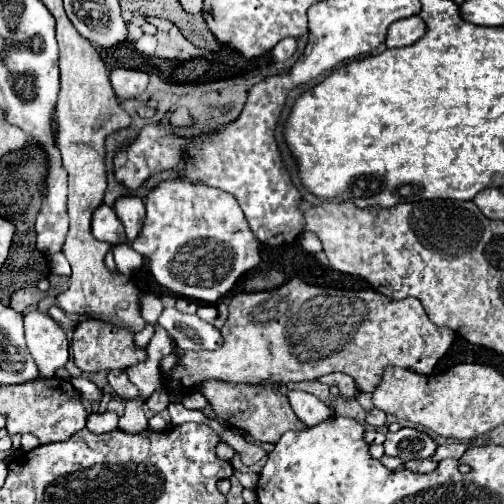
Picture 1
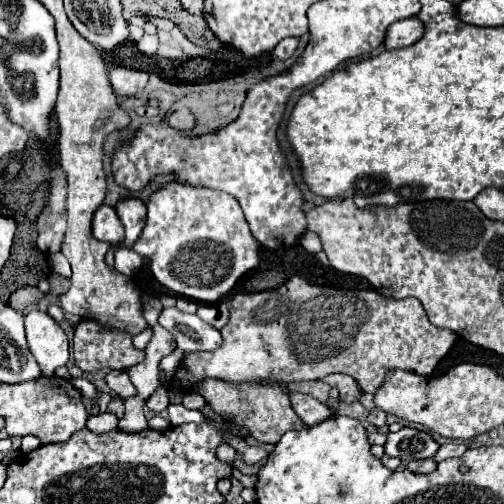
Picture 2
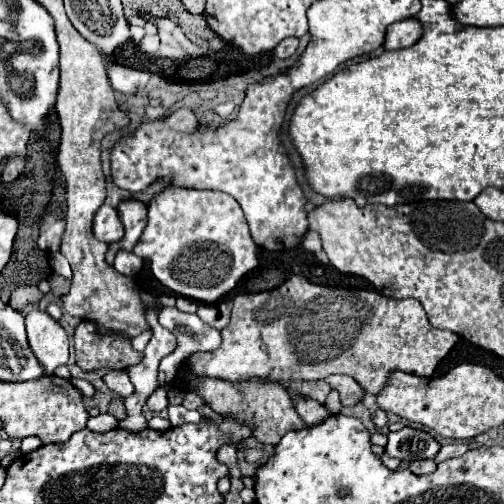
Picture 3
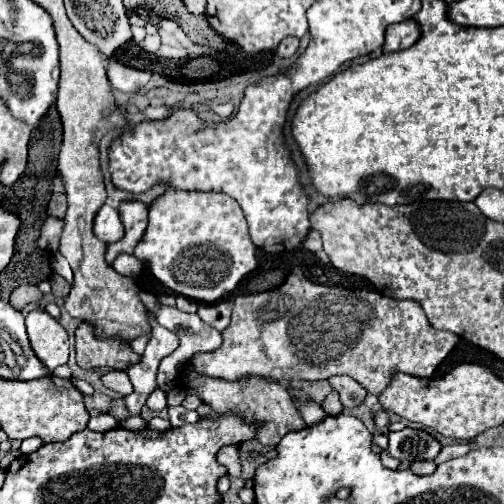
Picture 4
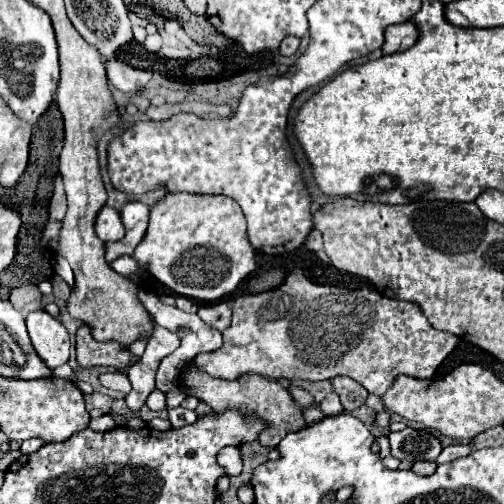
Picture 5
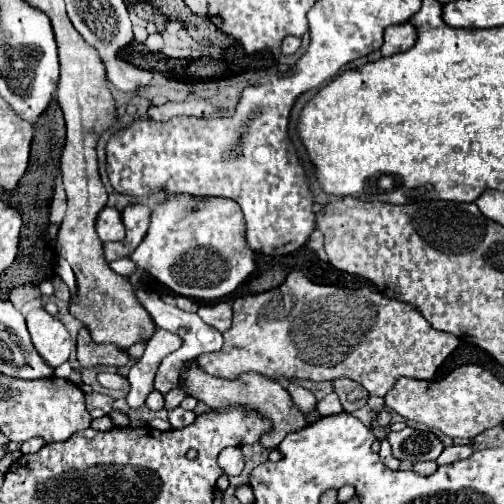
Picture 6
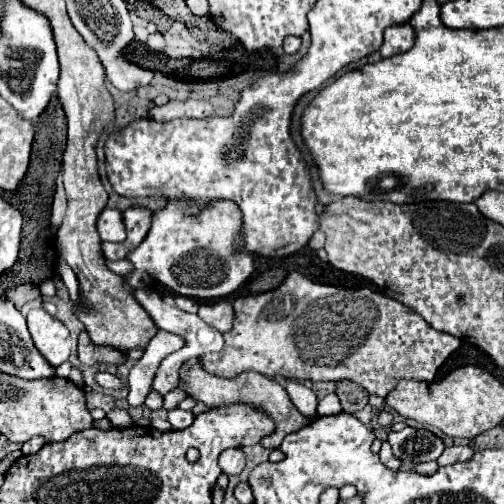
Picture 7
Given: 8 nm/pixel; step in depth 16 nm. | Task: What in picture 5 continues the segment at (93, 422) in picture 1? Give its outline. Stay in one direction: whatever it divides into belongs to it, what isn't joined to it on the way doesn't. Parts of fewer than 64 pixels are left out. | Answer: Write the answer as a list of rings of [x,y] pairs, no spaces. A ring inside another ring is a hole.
[[[102,414],[102,416],[98,416],[98,418],[92,418],[88,428],[90,428],[90,430],[96,430],[96,432],[108,432],[108,430],[116,428],[116,422],[114,422],[114,416]]]

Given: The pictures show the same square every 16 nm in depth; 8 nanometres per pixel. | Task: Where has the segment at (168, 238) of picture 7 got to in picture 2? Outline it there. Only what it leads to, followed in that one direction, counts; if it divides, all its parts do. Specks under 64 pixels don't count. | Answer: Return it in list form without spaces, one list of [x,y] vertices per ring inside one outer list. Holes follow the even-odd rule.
[[[170,180],[150,194],[146,210],[146,226],[132,250],[146,258],[156,280],[178,296],[208,304],[218,302],[260,262],[260,246],[248,228],[244,212],[226,192]]]

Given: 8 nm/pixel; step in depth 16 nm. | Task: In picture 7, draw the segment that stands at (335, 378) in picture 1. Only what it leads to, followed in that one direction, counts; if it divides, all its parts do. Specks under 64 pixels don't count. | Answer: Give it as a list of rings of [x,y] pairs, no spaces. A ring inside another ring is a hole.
[[[336,380],[336,394],[344,412],[356,412],[368,404],[368,392],[352,380]]]

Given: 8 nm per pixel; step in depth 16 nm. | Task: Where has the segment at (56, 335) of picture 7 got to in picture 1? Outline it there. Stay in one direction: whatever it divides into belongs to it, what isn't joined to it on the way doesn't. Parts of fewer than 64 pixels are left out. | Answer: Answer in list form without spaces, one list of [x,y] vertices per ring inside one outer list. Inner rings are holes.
[[[32,310],[24,314],[24,338],[26,338],[26,348],[36,360],[38,366],[38,376],[40,378],[52,378],[58,368],[62,368],[68,362],[68,340],[64,330],[44,312]]]

